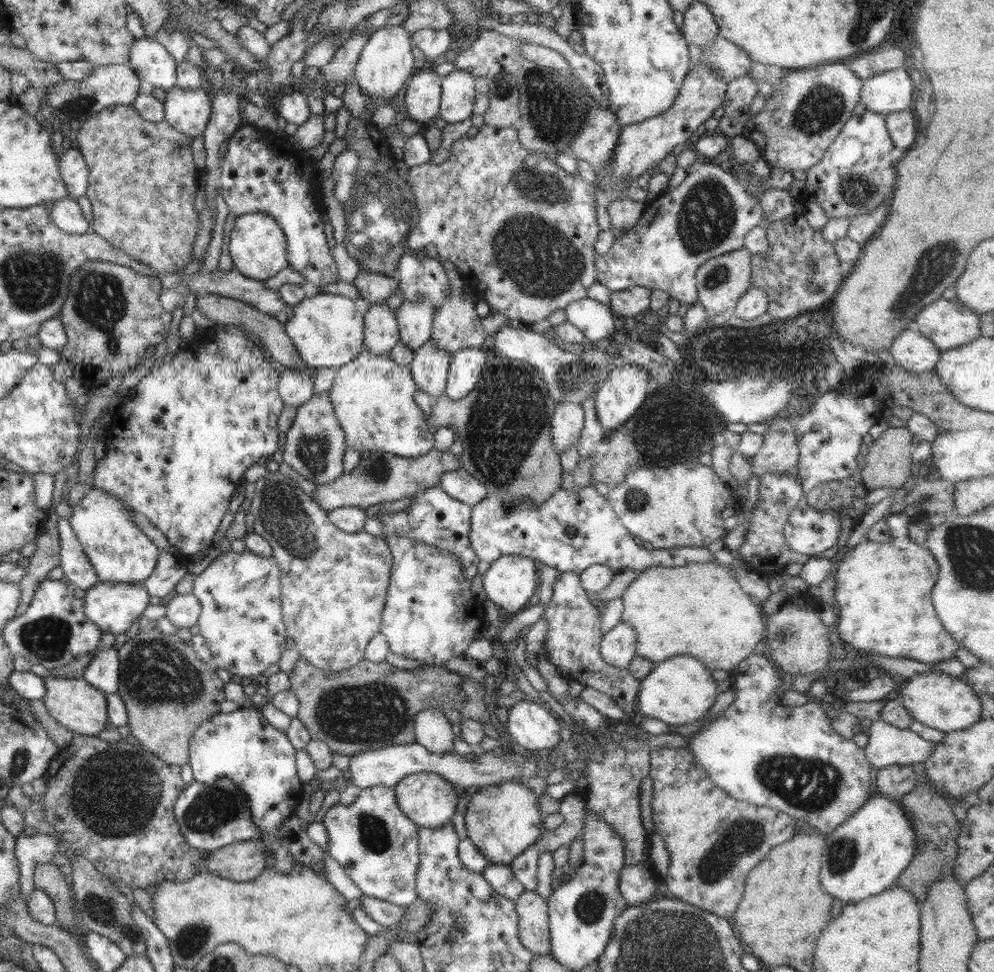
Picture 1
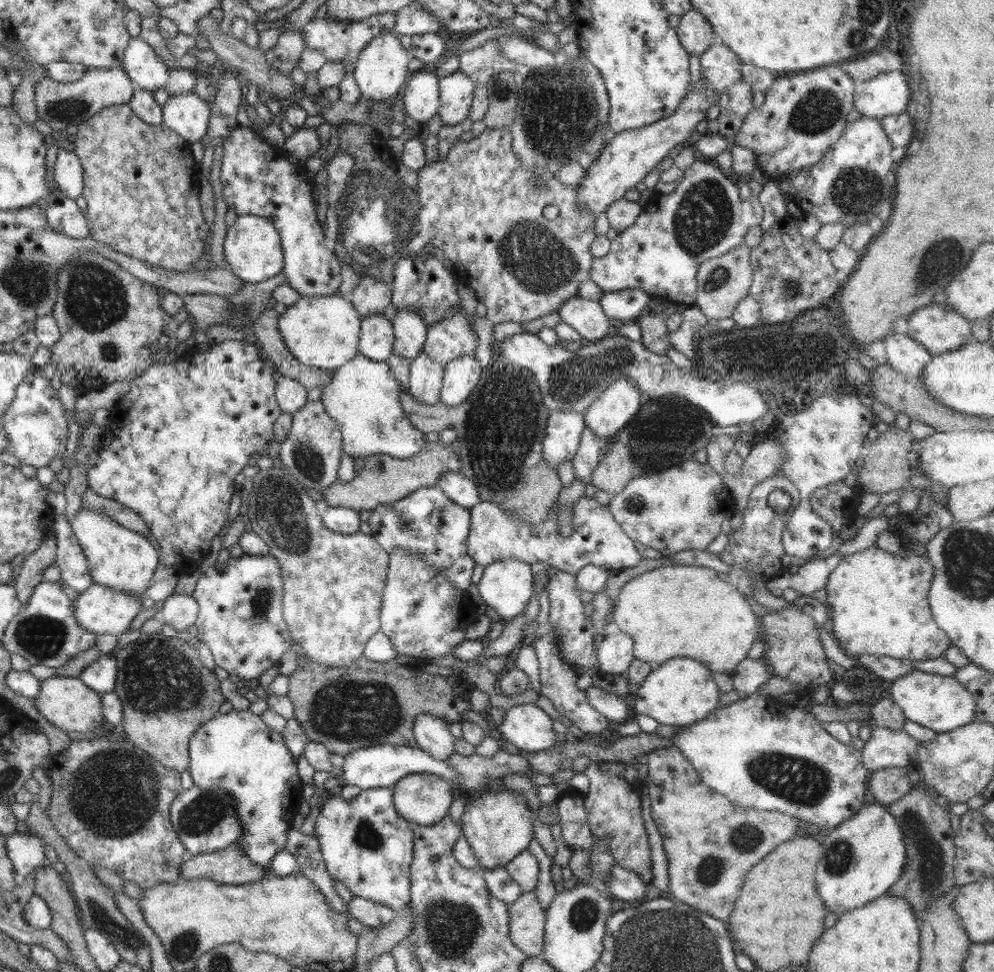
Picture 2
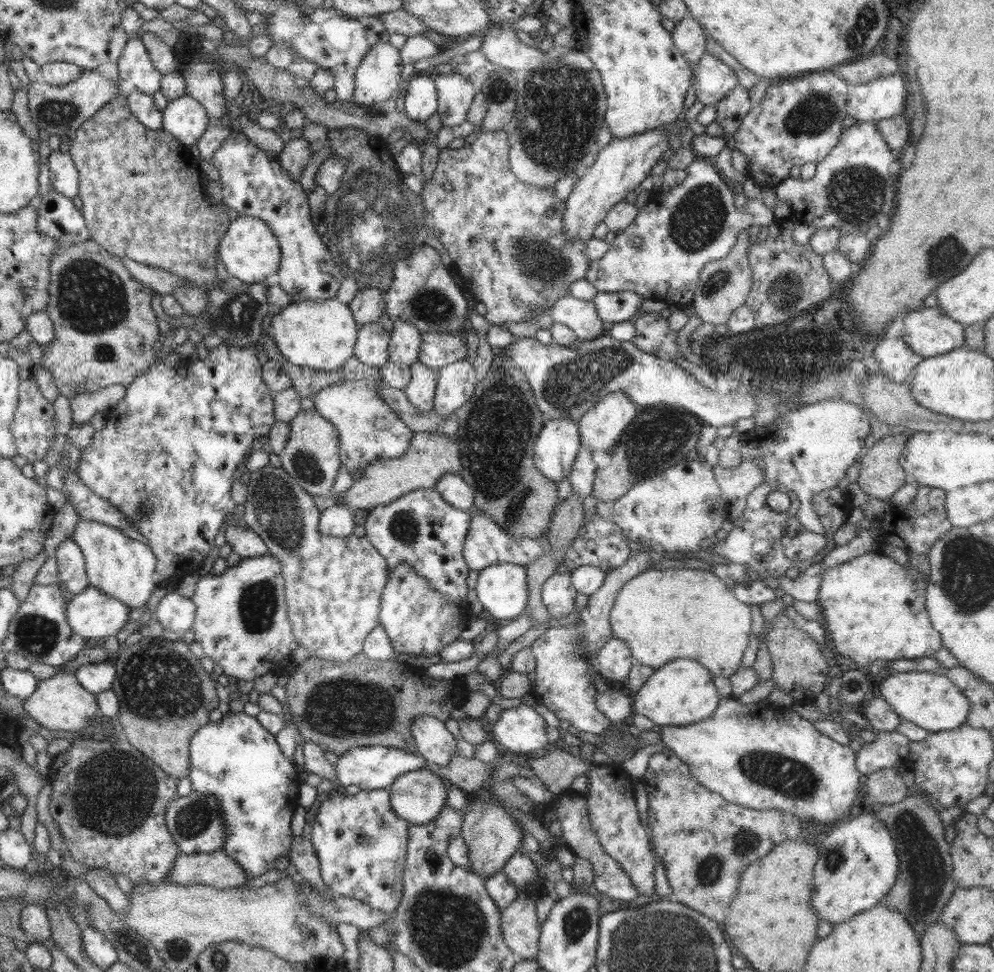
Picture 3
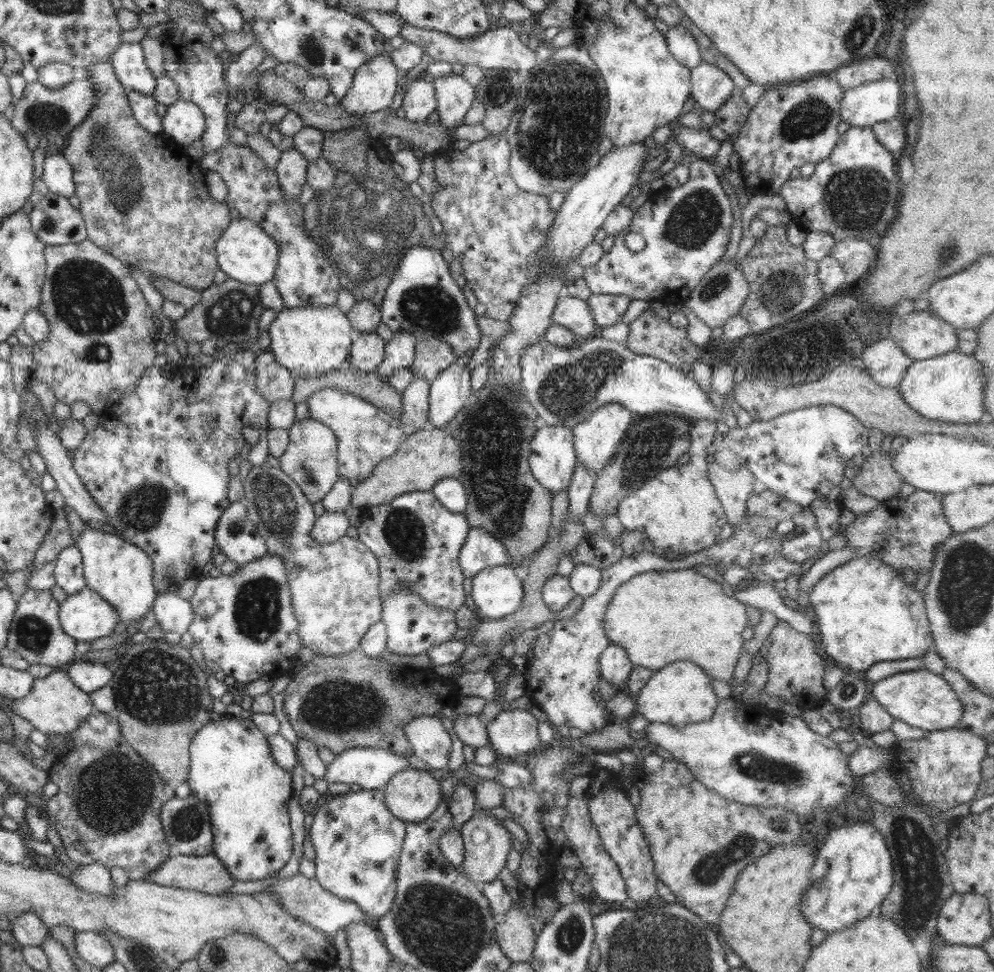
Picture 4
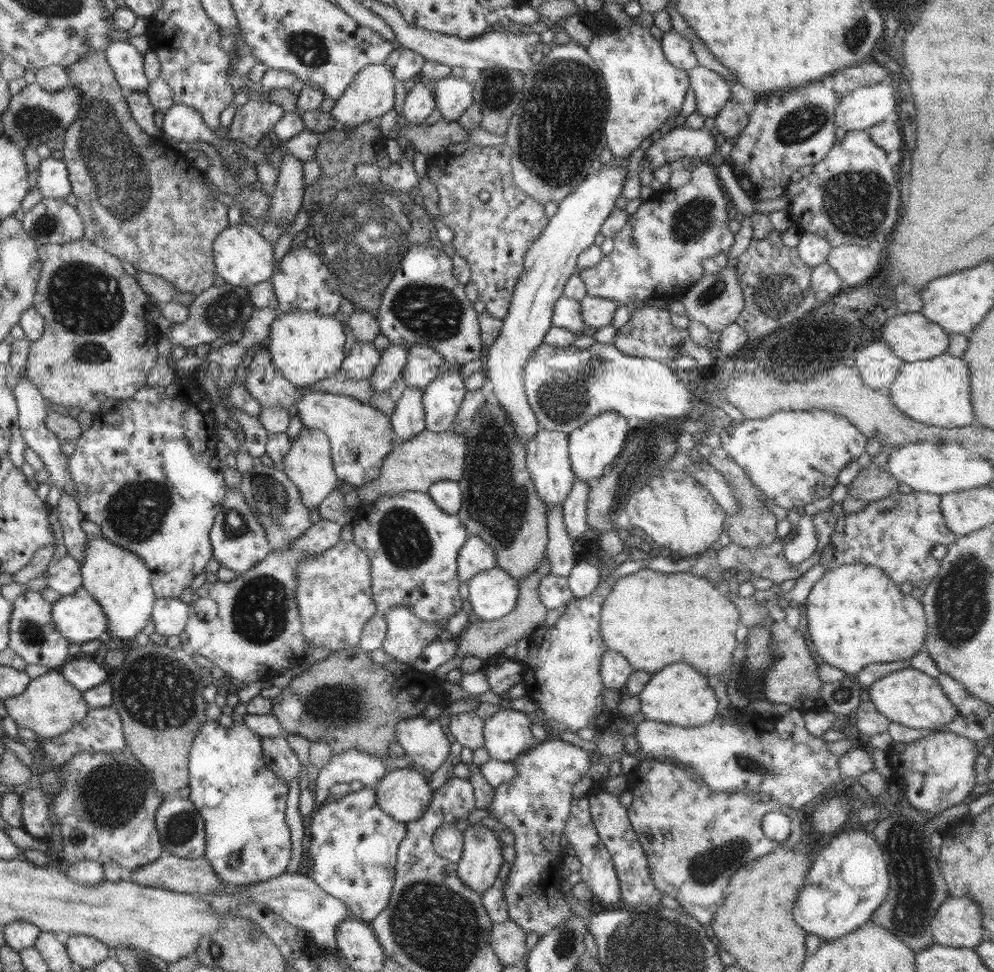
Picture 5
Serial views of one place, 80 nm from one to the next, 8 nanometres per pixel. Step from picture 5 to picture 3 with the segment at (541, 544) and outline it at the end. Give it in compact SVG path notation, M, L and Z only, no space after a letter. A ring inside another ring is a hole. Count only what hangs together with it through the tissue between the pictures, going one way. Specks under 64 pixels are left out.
M496 361L477 386L466 405L460 406L450 417L438 415L434 408L428 412L418 411L412 406L406 393L382 384L380 395L384 403L398 415L410 431L432 432L443 428L448 419L458 421L458 440L462 472L460 476L474 493L472 512L481 512L494 523L498 523L508 535L538 538L549 529L555 508L559 504L558 483L552 482L538 471L534 465L534 448L545 422L528 378L521 368L513 364L502 365ZM512 444L514 444L514 462L512 462Z

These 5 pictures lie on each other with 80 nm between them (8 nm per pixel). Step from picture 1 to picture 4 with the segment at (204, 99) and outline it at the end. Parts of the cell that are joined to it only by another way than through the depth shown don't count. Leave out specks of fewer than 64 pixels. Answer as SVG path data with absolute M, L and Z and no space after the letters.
M178 99L168 106L162 119L162 131L189 149L197 145L206 128L204 113L197 104L186 100Z

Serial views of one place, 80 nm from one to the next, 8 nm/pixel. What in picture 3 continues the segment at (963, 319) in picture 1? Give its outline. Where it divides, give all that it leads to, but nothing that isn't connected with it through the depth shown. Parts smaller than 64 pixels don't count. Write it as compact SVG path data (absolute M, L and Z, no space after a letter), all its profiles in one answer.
M939 306L914 309L903 322L902 338L924 359L964 346L965 326L943 314Z

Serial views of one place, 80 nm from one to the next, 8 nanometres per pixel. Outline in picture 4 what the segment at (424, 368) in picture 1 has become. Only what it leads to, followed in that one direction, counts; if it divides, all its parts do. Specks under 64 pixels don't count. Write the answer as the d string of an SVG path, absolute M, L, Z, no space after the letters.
M414 374L412 382L402 393L402 418L399 418L402 427L413 427L423 430L429 426L428 414L430 400L430 382L426 378Z

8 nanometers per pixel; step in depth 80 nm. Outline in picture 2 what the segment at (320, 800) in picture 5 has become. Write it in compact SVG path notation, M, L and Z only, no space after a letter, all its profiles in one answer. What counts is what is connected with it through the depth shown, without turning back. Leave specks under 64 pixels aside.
M379 744L373 747L354 749L345 755L341 766L341 776L347 784L354 784L361 789L392 788L397 780L409 774L429 772L451 782L456 788L461 783L459 774L449 766L447 760L436 760L416 745Z

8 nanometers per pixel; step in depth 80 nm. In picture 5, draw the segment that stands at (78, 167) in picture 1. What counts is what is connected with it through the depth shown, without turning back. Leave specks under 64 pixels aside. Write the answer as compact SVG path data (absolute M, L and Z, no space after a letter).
M48 157L38 167L38 190L43 198L65 198L72 190L70 176L63 160Z

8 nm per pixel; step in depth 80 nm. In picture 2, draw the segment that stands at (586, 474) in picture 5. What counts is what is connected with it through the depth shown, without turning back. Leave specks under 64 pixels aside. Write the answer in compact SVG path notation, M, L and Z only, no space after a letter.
M623 376L586 409L584 423L600 440L608 443L640 411L643 401L638 385L629 376Z

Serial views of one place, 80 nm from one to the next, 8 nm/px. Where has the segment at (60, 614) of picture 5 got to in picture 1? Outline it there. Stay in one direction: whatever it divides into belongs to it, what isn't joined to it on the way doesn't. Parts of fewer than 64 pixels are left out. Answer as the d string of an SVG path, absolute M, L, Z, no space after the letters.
M98 582L92 588L85 590L83 597L84 614L104 633L132 633L137 623L142 620L142 613L150 604L150 595L143 584L137 582Z

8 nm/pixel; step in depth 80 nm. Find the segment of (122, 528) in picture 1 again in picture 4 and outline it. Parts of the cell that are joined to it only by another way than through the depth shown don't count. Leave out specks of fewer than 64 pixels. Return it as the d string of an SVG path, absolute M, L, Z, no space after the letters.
M87 522L77 539L76 547L83 558L83 575L87 587L117 610L120 621L130 626L153 607L158 594L153 585L152 559L141 548L116 534L93 530Z

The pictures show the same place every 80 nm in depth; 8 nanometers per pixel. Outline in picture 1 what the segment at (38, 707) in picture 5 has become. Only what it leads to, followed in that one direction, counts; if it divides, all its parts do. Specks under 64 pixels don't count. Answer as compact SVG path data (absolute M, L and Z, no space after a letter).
M50 675L43 679L46 685L46 694L42 701L58 724L73 733L86 736L96 736L105 730L108 719L107 700L104 692L88 684L83 677L59 679Z

